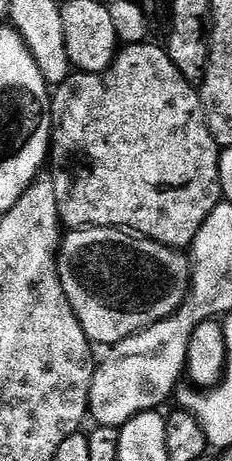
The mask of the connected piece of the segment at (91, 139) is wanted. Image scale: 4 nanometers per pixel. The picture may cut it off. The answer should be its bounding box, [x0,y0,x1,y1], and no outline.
[50,44,216,251]

